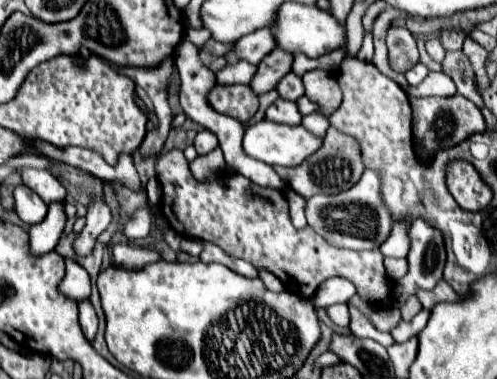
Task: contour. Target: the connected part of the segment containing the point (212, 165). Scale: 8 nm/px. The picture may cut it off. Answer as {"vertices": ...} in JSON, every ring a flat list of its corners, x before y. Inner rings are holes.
{"vertices":[[220,147,203,156,198,156,195,161,191,161,191,173,195,175,195,179,203,181,203,179,215,178,217,172,224,172,226,163]]}

